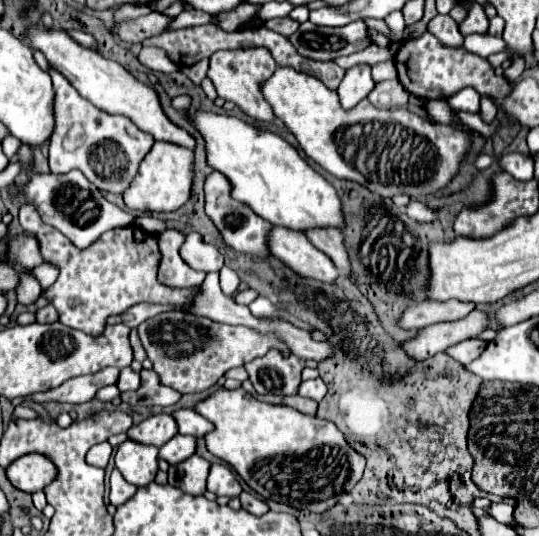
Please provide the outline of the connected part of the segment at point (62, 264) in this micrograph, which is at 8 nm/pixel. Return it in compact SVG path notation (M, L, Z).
M26 204L20 210L18 220L24 232L34 234L38 240L44 262L60 270L58 280L50 288L42 290L42 296L58 310L58 320L70 328L96 336L102 332L110 314L120 314L134 304L150 302L184 308L190 306L200 294L200 286L170 288L158 280L158 236L142 230L136 224L104 232L90 248L78 250L54 226L44 224L32 204Z

